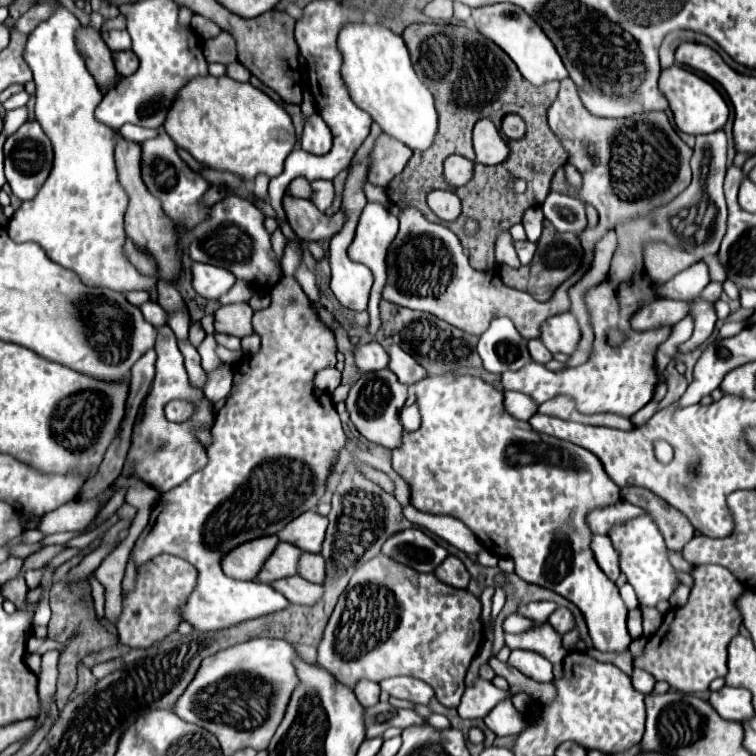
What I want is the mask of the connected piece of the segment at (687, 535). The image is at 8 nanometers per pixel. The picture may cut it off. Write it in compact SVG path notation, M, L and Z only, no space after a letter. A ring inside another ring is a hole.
M626 486L620 488L620 496L632 502L634 506L644 508L648 514L652 514L654 522L658 524L658 530L666 540L668 550L682 552L682 548L694 538L694 528L692 524L688 524L688 518L684 518L680 510L668 506L668 502L664 502L650 490L640 486Z

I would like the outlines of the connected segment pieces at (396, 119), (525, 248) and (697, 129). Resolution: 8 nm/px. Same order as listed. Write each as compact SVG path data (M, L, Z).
M346 24L338 34L338 48L344 56L344 82L356 106L366 110L384 134L412 150L428 150L436 138L438 114L430 90L412 68L402 36L380 24Z
M528 240L526 242L514 242L514 246L516 246L516 254L518 254L522 264L532 262L534 252L536 252L536 244L534 242L528 242Z
M672 66L672 68L662 70L660 90L664 92L664 96L670 102L676 126L686 134L692 134L692 136L712 134L716 130L722 130L722 126L728 120L730 110L728 110L722 94L708 80L692 74L690 70L686 70L682 66Z

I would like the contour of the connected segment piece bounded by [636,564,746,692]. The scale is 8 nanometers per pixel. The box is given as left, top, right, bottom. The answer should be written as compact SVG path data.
M696 566L692 576L694 588L688 604L666 612L662 626L648 640L648 648L636 658L638 668L648 670L654 678L666 676L664 680L680 692L704 692L714 678L726 676L726 648L742 624L736 602L746 590L738 578L722 566Z

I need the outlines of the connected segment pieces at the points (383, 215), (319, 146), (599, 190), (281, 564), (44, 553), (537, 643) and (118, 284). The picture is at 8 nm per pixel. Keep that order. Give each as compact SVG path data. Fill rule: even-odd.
M368 202L362 210L362 216L360 216L360 222L358 222L358 228L356 228L356 236L348 248L348 256L352 256L352 260L368 266L374 274L374 286L372 286L372 294L370 294L370 304L368 304L368 312L370 312L370 326L368 326L368 334L374 336L376 330L380 328L380 316L378 316L378 302L382 298L382 288L384 288L384 282L386 282L386 252L388 252L388 246L390 242L394 240L398 232L398 218L392 216L392 212L382 206L380 202Z
M318 112L306 118L300 146L306 152L312 152L312 154L326 154L326 152L330 152L332 132L330 132L328 124L324 122L324 118Z
M564 78L560 84L560 94L548 108L548 124L568 150L568 162L582 172L578 196L586 198L586 202L600 214L598 226L594 230L586 228L580 234L582 246L596 246L608 230L616 228L618 220L646 216L654 208L672 202L690 184L692 148L674 132L664 112L640 112L628 118L600 118L584 108L578 88L570 78ZM610 162L614 162L614 174ZM614 176L620 176L620 198L614 190Z
M280 542L276 546L276 550L272 552L272 556L268 558L268 562L264 564L264 568L260 570L258 580L264 584L272 584L274 580L298 574L300 556L302 556L300 548L296 548L288 542Z
M46 546L46 548L42 548L40 552L30 554L30 556L24 560L24 570L22 570L22 574L24 574L26 570L30 570L30 568L42 568L42 566L46 566L46 564L48 564L56 554L60 554L64 548L66 548L66 546Z
M548 622L534 624L530 630L520 632L520 634L504 634L506 646L508 648L522 648L522 650L534 650L548 658L550 662L562 662L564 656L568 654L562 648L562 636L552 630Z
M56 2L54 14L40 22L36 30L28 36L24 46L24 60L34 72L36 82L36 120L40 122L42 130L50 138L54 146L54 168L48 176L48 182L40 188L36 198L22 202L22 206L14 212L8 222L8 234L16 242L36 242L44 248L46 256L68 268L74 270L80 280L88 286L106 286L118 292L128 290L150 290L156 280L142 276L122 254L124 244L124 212L128 206L128 196L122 190L116 178L116 164L114 164L114 150L116 150L116 130L104 126L94 118L96 106L102 102L102 92L96 86L92 74L86 68L86 62L76 44L76 32L80 28L78 18L60 2Z

